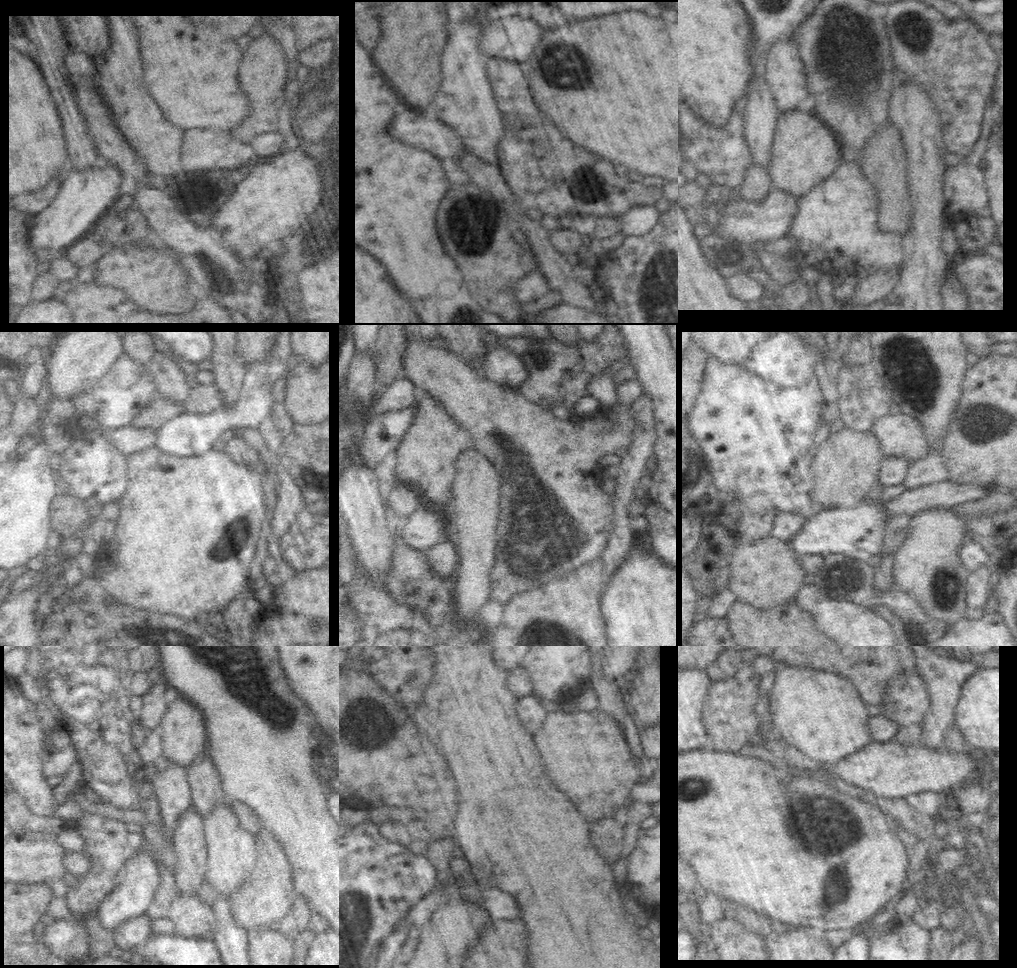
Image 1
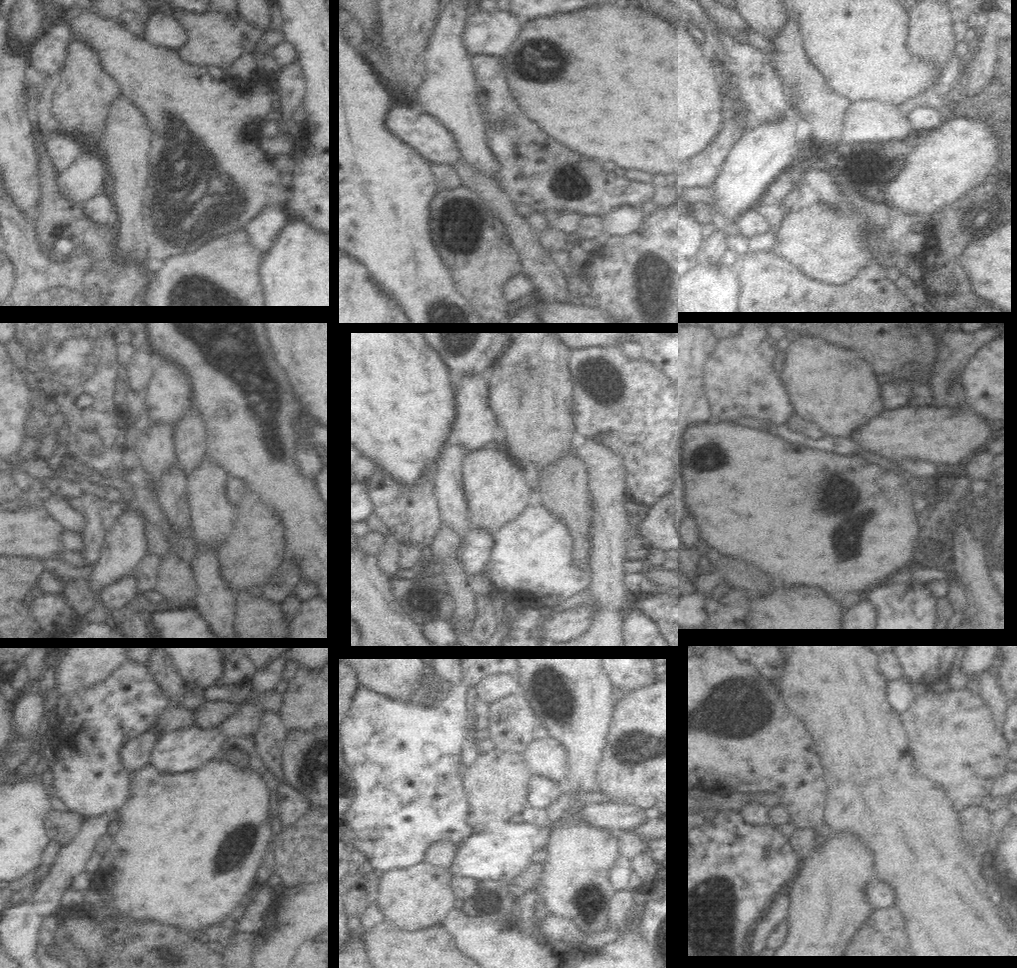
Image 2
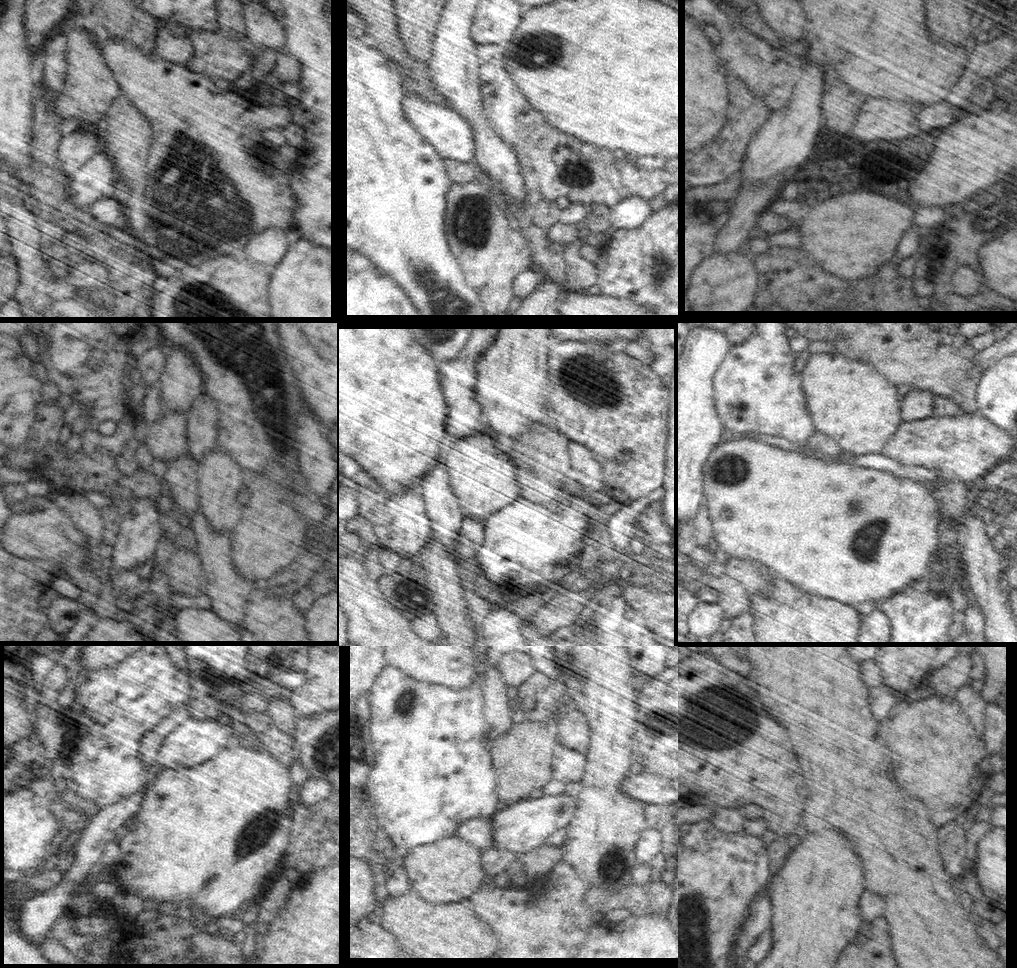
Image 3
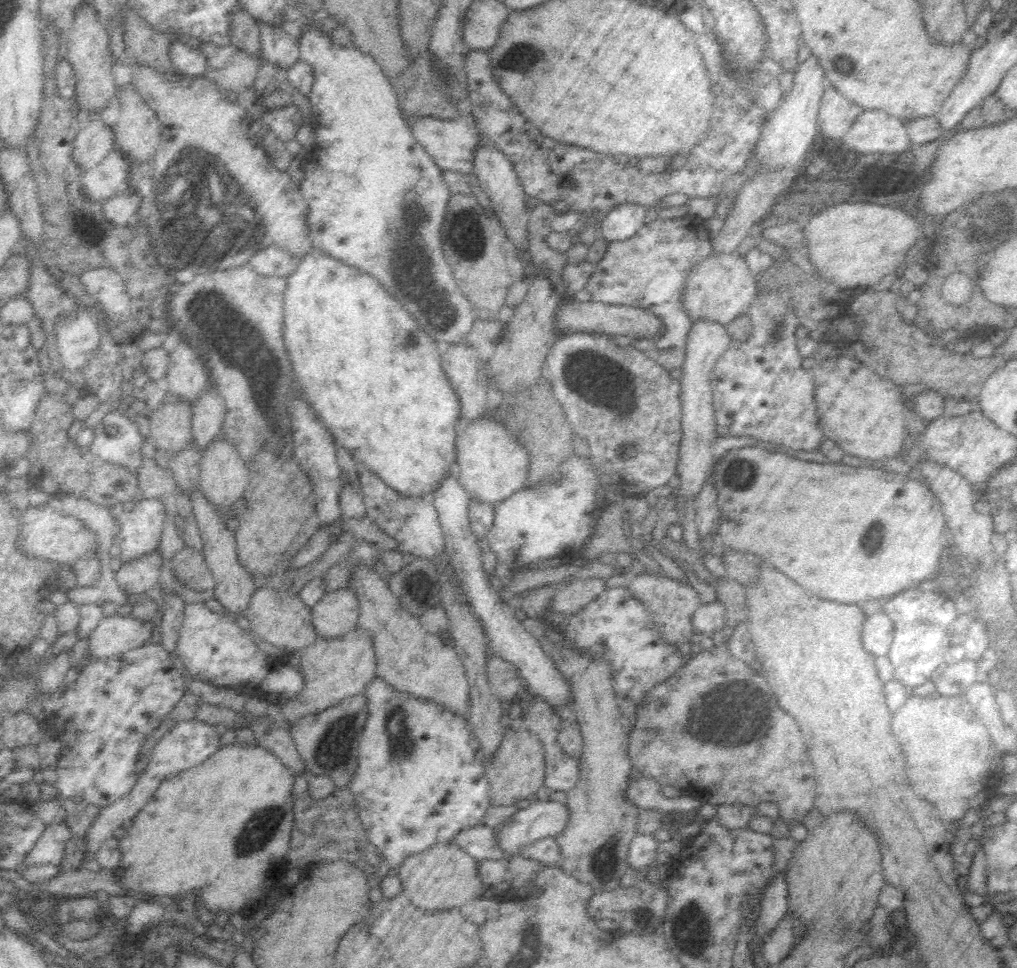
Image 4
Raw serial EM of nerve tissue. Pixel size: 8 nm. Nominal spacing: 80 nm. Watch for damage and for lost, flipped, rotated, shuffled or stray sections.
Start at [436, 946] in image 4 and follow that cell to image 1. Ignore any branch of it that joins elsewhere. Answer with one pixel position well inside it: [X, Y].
[766, 636]

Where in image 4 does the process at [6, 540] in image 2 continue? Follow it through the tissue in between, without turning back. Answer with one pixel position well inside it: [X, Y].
[63, 539]

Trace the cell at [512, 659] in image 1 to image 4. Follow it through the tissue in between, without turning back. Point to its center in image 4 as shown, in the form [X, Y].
[878, 634]

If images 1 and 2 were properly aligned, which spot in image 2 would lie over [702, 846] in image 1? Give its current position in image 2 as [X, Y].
[706, 515]

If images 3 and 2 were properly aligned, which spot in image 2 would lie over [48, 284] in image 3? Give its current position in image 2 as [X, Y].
[45, 273]

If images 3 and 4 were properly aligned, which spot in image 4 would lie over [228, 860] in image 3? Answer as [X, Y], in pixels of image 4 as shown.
[225, 865]

